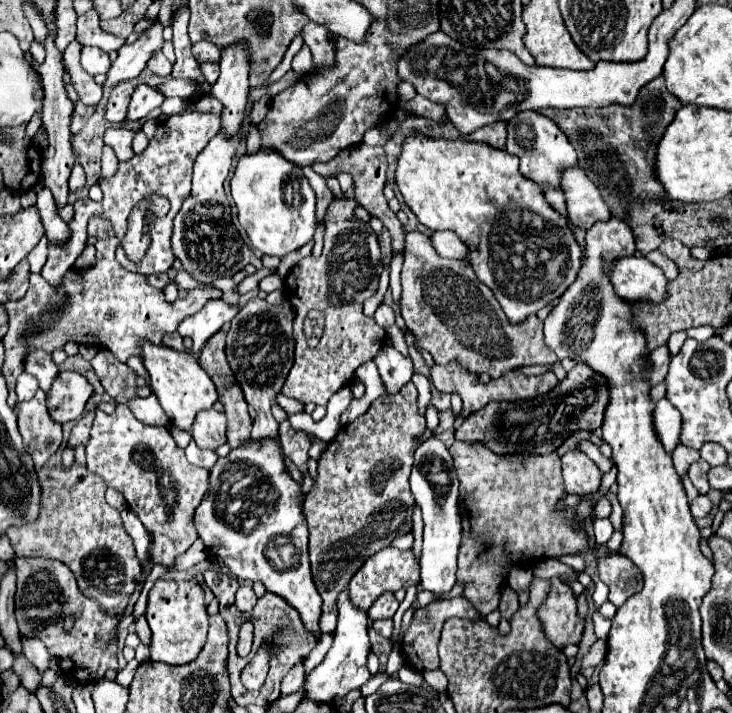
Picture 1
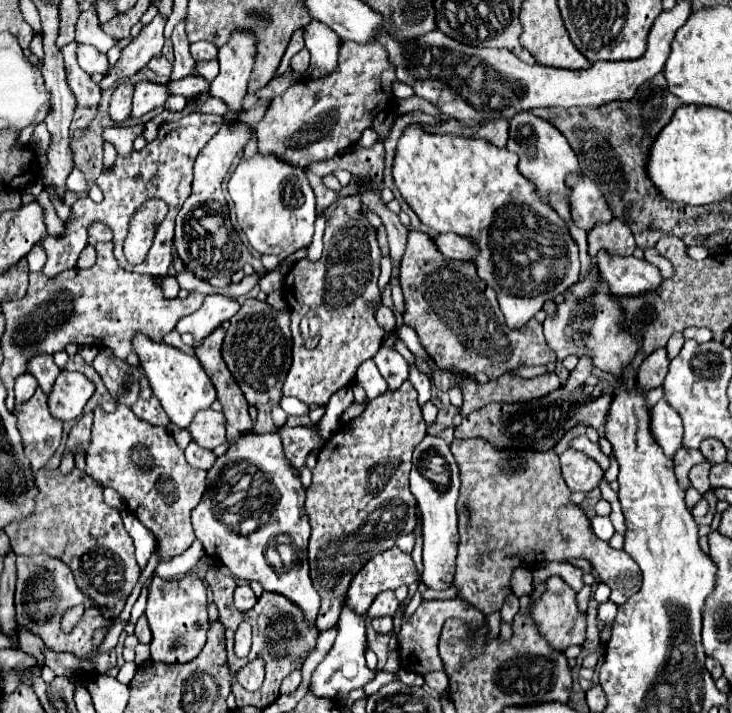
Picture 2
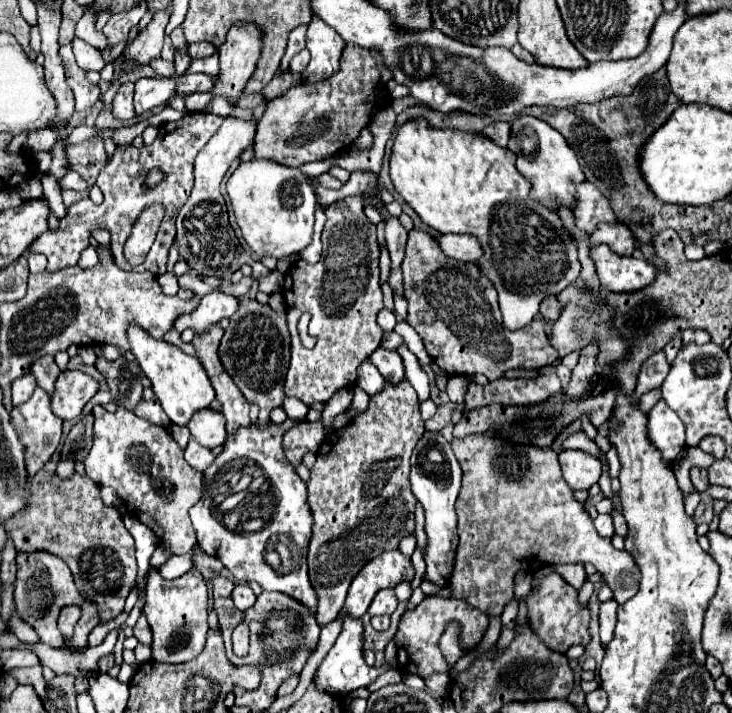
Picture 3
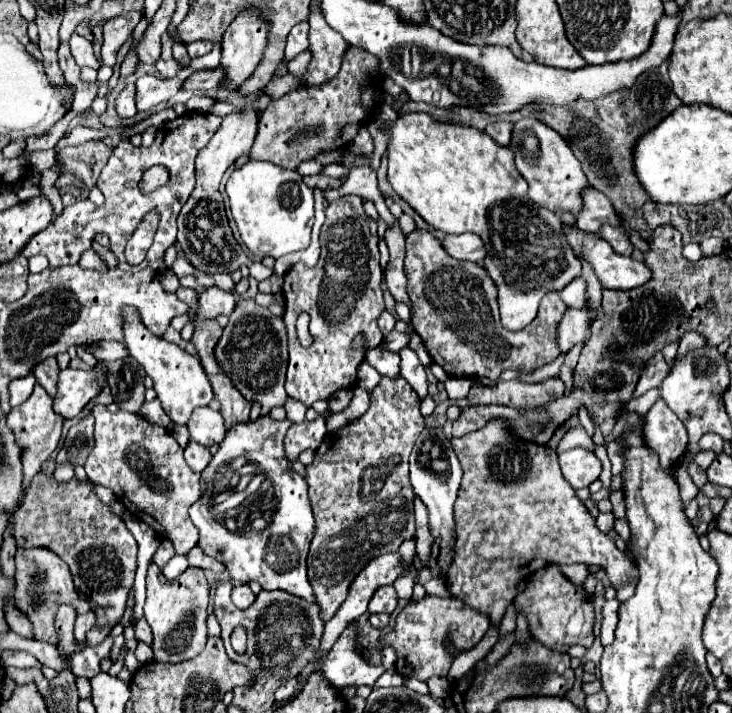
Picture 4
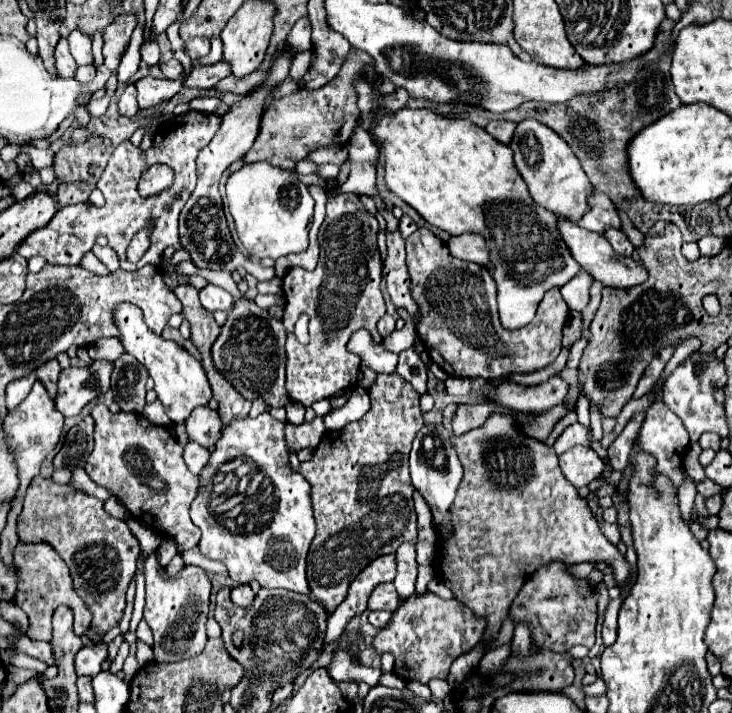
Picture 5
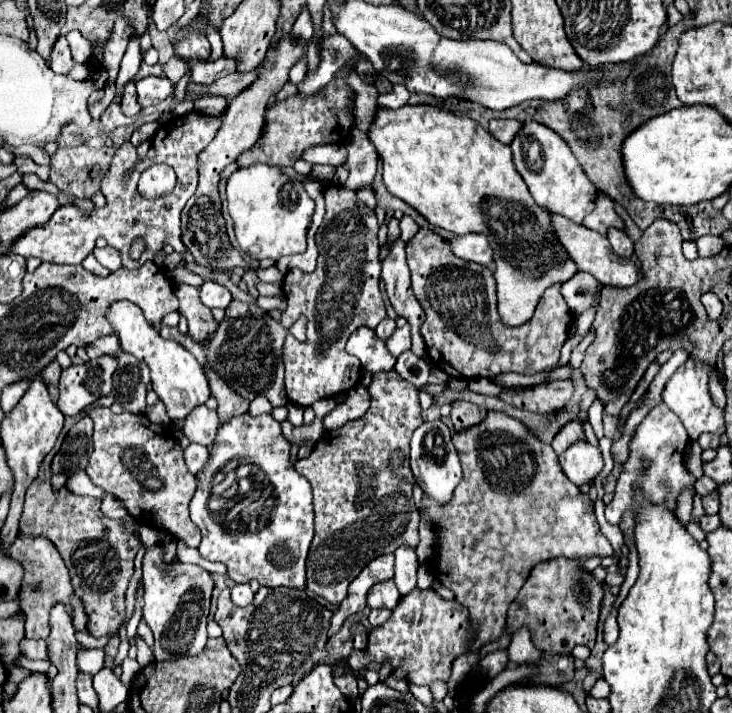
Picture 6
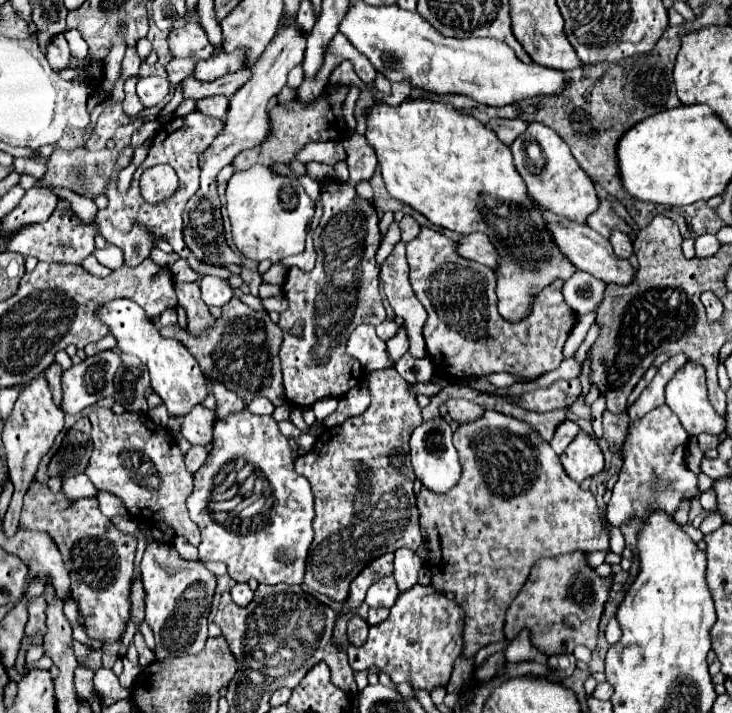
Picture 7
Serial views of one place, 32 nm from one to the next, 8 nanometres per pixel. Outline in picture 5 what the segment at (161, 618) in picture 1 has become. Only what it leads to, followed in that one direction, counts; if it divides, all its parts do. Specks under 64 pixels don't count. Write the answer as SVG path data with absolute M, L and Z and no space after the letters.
M156 554L146 560L146 606L144 620L154 632L154 660L178 662L192 658L204 650L206 644L206 616L210 598L210 580L198 566L186 566L176 578L168 578L164 568L158 566Z

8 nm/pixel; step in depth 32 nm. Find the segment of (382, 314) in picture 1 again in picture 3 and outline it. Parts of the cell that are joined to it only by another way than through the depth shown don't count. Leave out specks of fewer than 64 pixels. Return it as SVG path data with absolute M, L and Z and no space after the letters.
M382 308L382 310L378 312L378 326L380 326L384 332L392 332L394 326L396 326L394 312L388 310L388 308Z

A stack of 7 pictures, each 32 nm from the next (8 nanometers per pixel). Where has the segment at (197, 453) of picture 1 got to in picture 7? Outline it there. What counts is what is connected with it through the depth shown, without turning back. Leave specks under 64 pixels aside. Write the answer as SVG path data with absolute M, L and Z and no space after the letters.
M190 446L190 450L186 452L186 468L188 472L196 472L208 458L208 450L204 446Z

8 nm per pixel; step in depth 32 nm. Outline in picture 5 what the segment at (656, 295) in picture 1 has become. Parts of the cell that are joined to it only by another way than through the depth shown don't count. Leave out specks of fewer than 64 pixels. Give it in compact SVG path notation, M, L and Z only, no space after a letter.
M560 218L558 224L560 224L560 234L564 236L564 242L568 244L572 256L580 262L582 270L588 270L604 286L608 286L608 288L622 288L624 290L624 288L638 286L638 284L642 284L648 278L648 272L646 272L646 268L640 262L612 252L612 246L608 244L608 240L602 234L588 232L588 230L580 228L578 224L574 224L570 220L564 220L564 218Z

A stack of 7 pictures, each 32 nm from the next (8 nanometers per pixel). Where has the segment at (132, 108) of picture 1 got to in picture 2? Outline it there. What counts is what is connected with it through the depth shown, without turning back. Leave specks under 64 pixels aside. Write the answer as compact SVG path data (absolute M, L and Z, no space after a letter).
M138 82L134 90L132 100L132 112L130 118L142 118L150 110L164 104L168 98L168 92L164 92L164 84L152 84L152 82Z

